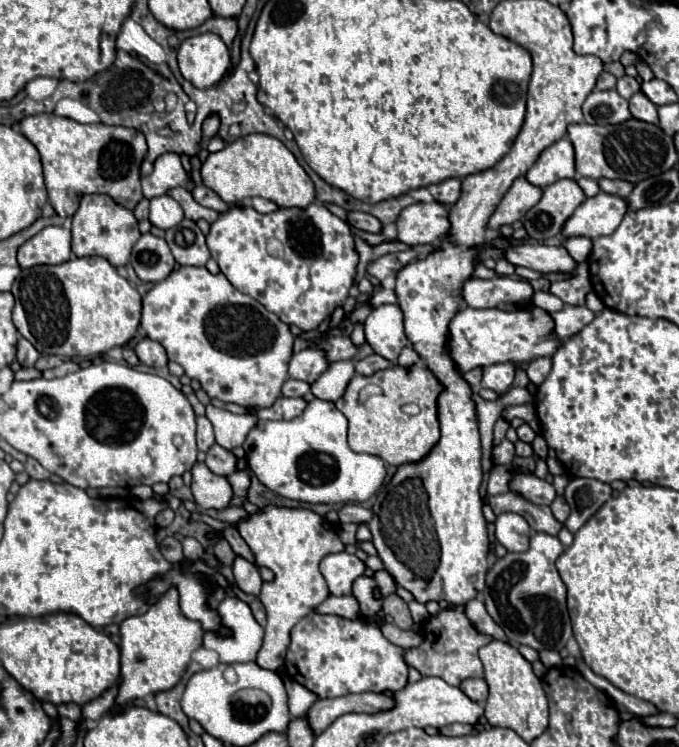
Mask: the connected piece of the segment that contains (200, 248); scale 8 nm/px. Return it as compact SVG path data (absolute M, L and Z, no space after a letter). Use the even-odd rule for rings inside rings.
M182 219L180 225L168 229L164 239L180 265L206 265L210 259L204 233L190 219Z

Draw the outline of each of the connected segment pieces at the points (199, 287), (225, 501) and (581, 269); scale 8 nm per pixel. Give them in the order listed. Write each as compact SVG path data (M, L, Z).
M206 267L174 269L166 279L148 289L142 305L140 327L146 331L148 339L158 341L166 349L170 361L182 365L190 379L200 381L202 389L212 399L256 409L270 407L278 397L282 397L280 389L288 379L288 361L292 357L294 335L276 313L268 311L250 295L234 289L222 273L212 275Z
M194 465L192 467L192 495L200 509L226 509L232 499L232 487L230 483L208 471L206 465Z
M578 263L570 279L562 279L552 283L550 293L560 297L568 305L584 305L586 295L592 291L590 285L590 273L588 273L588 263Z

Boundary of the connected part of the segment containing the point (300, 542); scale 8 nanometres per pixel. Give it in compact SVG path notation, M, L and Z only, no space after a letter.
M264 507L262 513L250 515L250 519L238 523L238 531L256 555L258 567L268 567L274 573L272 583L264 583L258 599L262 601L268 617L264 645L256 657L260 667L278 669L284 663L286 649L290 645L292 627L310 611L314 611L328 595L328 585L318 569L324 555L342 551L344 545L336 529L308 509L286 509L286 507Z

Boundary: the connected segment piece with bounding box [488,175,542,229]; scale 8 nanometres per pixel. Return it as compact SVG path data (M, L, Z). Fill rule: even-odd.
M522 175L518 177L512 187L508 189L508 193L502 197L500 205L496 207L494 215L490 217L488 227L490 229L498 229L502 225L512 225L514 221L522 219L526 215L528 209L532 209L542 197L542 189L528 183L528 179Z

